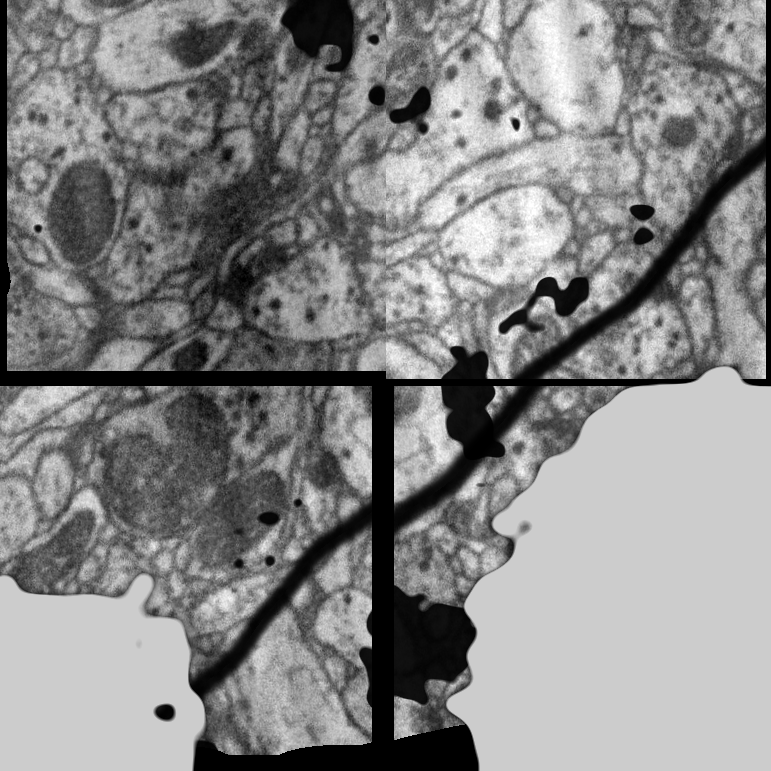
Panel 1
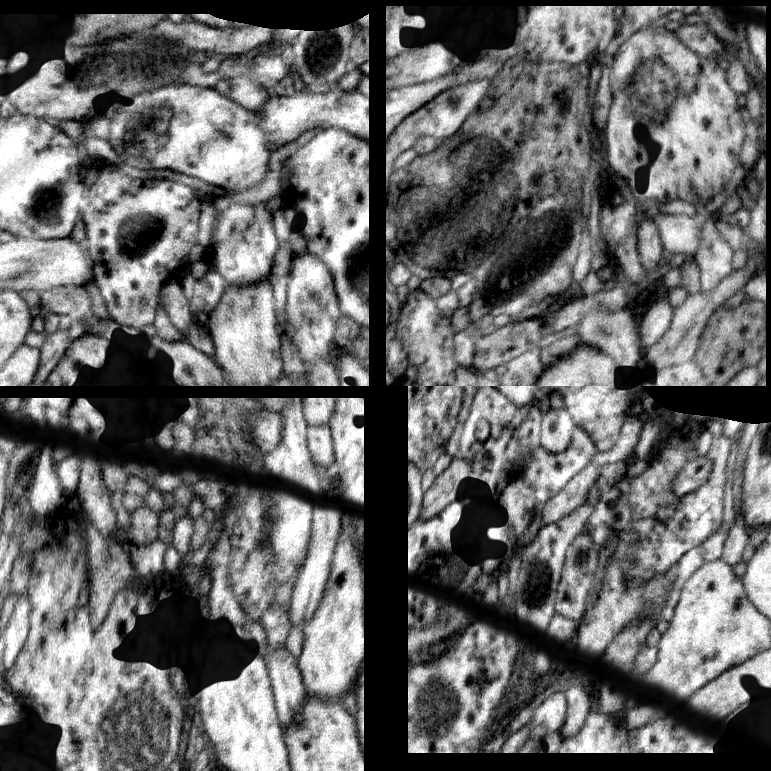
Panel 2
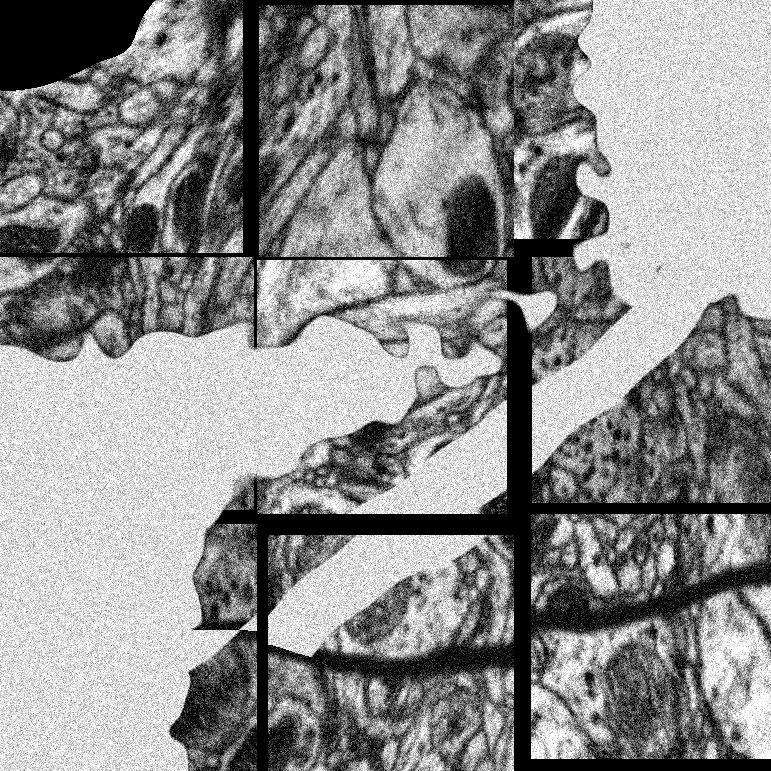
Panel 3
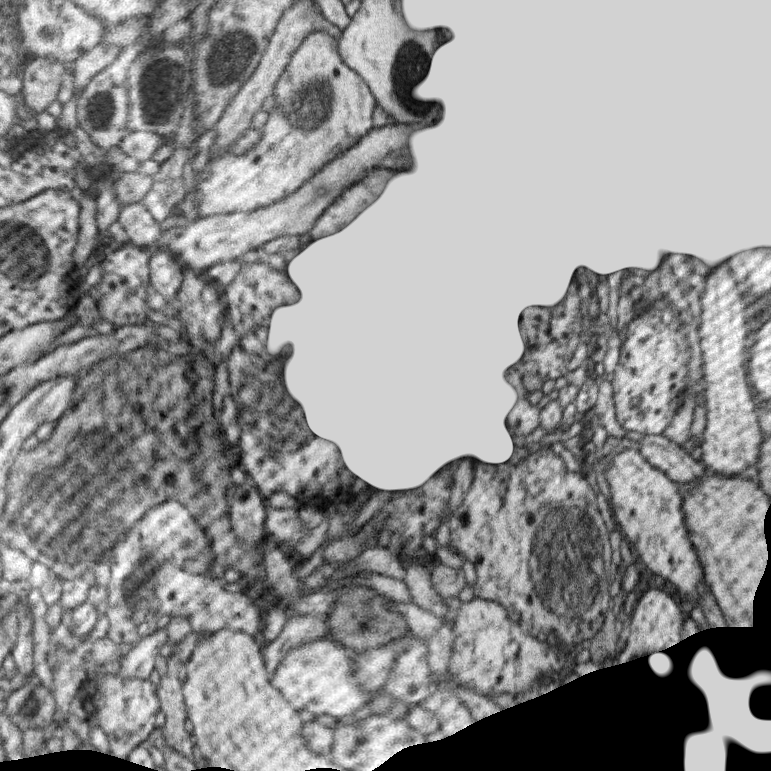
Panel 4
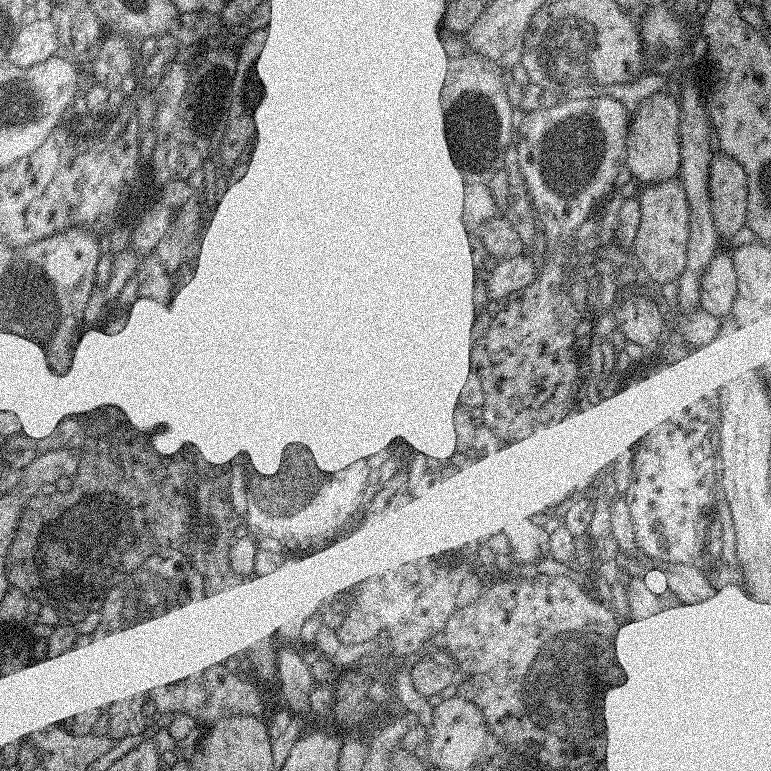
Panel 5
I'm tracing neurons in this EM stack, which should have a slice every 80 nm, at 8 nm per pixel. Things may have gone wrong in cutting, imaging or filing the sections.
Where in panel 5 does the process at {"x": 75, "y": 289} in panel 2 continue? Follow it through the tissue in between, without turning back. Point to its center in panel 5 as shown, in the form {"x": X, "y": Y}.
{"x": 500, "y": 240}

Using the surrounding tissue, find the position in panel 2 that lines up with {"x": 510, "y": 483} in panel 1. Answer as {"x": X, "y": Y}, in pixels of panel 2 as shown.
{"x": 24, "y": 611}

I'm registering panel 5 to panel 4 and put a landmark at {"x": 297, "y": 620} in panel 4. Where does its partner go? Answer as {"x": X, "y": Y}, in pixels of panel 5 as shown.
{"x": 307, "y": 709}

